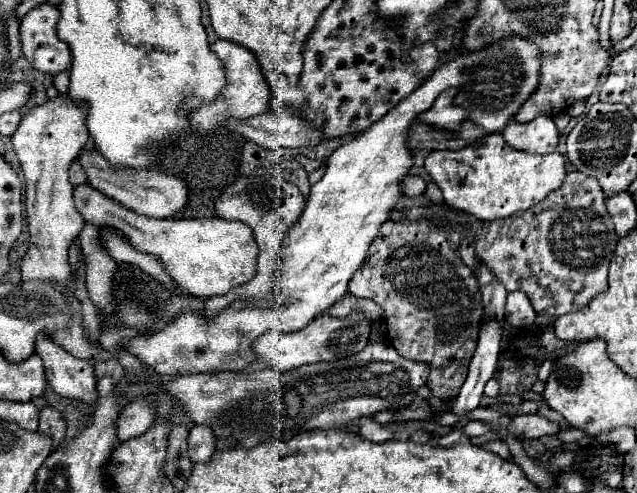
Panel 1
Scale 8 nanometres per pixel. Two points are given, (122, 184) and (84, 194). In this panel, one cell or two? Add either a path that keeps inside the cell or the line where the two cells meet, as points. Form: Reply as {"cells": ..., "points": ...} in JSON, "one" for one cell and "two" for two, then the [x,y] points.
{"cells":"two","points":[[88,183],[139,215],[146,215],[147,217],[160,220],[176,217]]}

